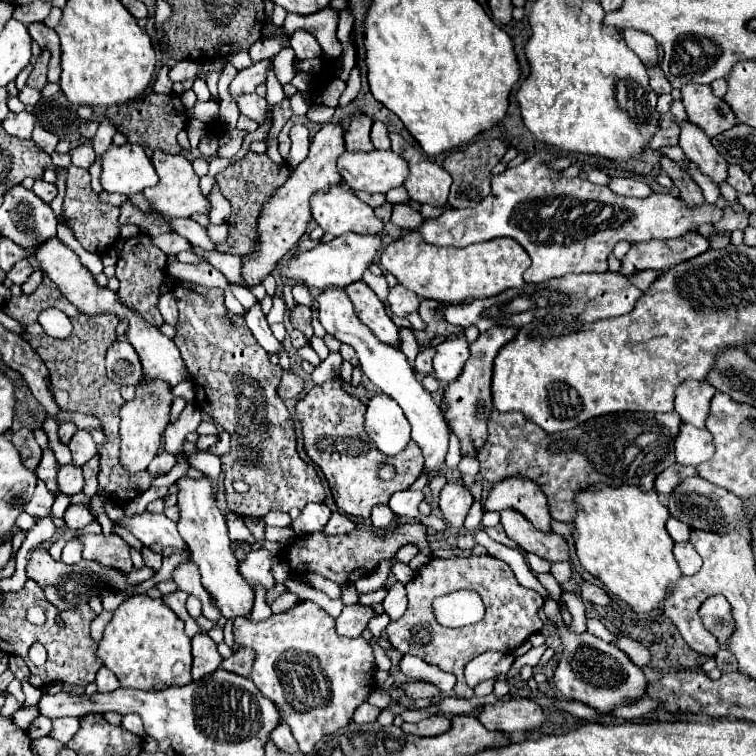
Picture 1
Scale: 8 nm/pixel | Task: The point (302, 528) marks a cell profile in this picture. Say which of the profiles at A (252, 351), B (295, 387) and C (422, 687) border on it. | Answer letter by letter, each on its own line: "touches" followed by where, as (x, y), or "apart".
A: touches (311, 502)
B: apart
C: apart

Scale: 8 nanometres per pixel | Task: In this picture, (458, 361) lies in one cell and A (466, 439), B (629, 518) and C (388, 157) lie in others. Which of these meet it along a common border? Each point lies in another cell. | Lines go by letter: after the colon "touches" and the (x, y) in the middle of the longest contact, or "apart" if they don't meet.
A: touches (463, 366)
B: apart
C: apart

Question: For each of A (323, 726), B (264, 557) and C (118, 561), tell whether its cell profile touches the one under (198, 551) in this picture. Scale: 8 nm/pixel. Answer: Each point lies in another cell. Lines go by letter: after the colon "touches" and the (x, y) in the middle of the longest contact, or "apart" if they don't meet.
A: touches (242, 616)
B: touches (244, 578)
C: apart

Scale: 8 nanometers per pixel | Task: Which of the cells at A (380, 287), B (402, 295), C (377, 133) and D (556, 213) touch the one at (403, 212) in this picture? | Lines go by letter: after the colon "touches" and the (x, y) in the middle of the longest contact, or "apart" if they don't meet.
A: apart
B: apart
C: apart
D: touches (414, 228)

